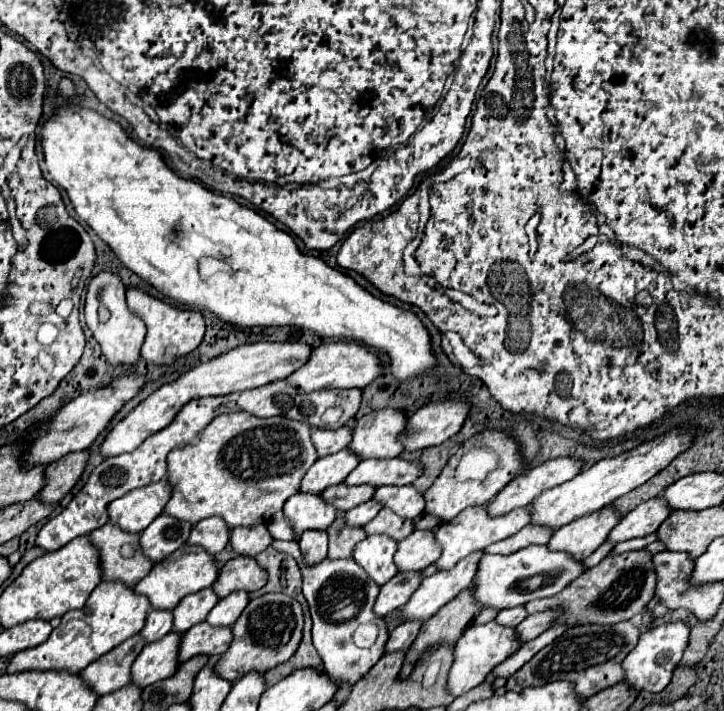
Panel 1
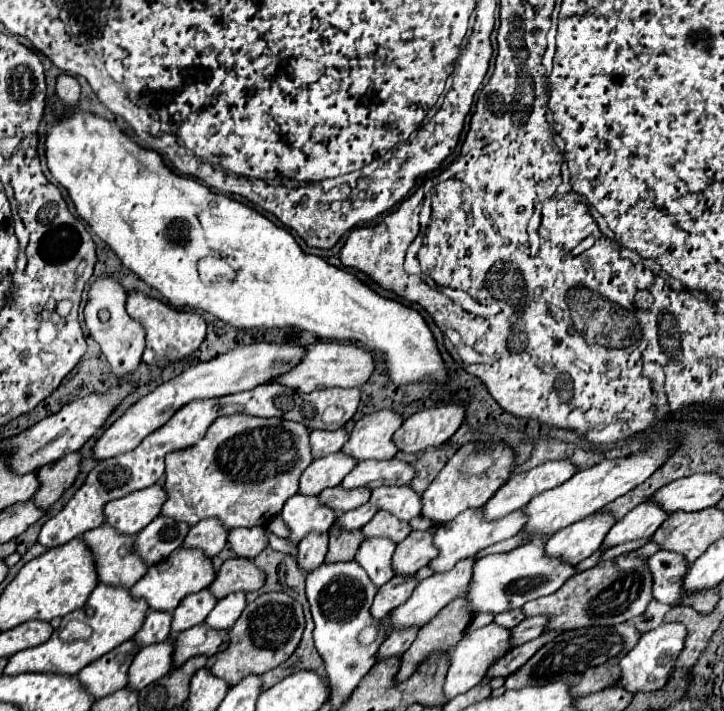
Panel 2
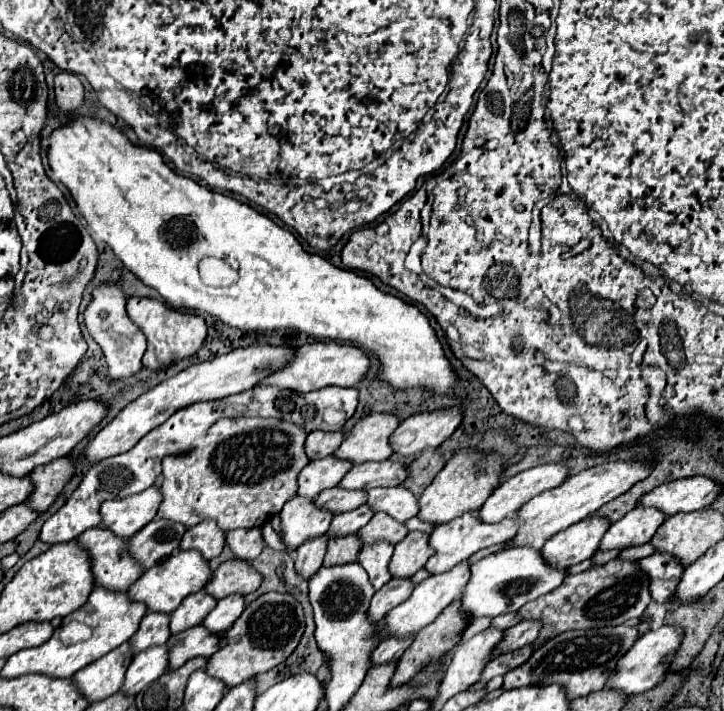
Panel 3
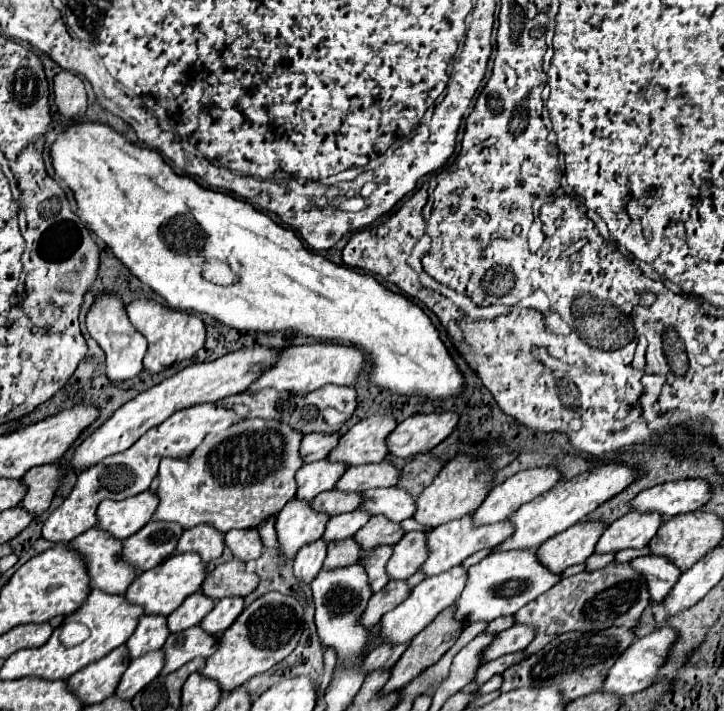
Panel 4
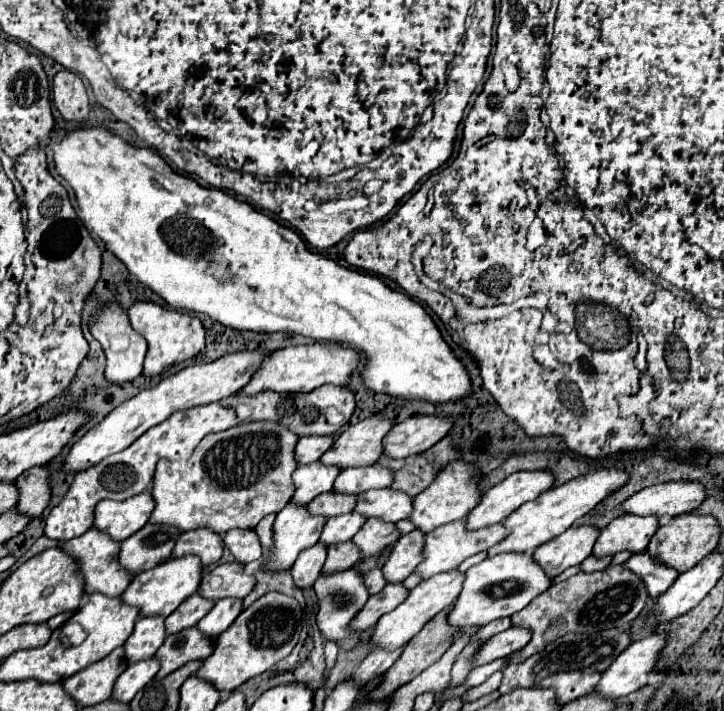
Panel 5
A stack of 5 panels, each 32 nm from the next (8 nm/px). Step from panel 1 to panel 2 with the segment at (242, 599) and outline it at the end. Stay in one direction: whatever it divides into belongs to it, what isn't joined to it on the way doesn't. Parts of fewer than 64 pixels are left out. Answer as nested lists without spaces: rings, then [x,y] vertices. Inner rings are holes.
[[[230,594],[218,600],[214,610],[208,614],[206,624],[216,630],[228,630],[240,618],[244,606],[246,606],[246,594]]]

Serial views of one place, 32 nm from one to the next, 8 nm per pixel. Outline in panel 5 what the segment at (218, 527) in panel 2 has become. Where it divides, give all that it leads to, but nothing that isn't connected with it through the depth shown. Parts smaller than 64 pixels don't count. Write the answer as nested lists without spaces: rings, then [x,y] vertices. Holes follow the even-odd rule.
[[[198,528],[198,530],[180,534],[172,556],[178,558],[182,554],[198,554],[202,564],[208,566],[208,564],[220,560],[222,548],[224,548],[224,544],[220,542],[220,534],[216,534],[210,528]]]

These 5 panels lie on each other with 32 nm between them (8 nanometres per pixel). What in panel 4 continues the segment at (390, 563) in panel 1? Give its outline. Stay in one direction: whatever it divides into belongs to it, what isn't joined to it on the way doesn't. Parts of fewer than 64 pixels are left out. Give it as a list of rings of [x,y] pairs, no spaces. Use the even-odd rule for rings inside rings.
[[[388,544],[376,546],[374,550],[362,552],[362,556],[360,556],[360,562],[366,566],[368,582],[374,592],[382,590],[386,586],[386,582],[390,580],[386,574],[386,562],[390,560],[390,556],[392,556],[392,546],[388,546]]]

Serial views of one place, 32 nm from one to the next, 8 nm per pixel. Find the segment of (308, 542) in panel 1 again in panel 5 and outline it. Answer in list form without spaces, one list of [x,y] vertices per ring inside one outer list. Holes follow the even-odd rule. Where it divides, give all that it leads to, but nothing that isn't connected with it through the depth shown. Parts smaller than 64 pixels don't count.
[[[316,542],[310,546],[310,550],[302,550],[298,556],[298,562],[292,566],[292,576],[298,588],[310,588],[314,584],[314,578],[318,578],[322,566],[326,560],[326,546],[322,542]]]

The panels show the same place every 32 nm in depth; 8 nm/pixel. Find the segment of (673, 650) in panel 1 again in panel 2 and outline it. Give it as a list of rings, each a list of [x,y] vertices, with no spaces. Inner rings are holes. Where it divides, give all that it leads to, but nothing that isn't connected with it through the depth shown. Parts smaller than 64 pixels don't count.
[[[680,622],[662,624],[662,626],[658,626],[658,628],[654,628],[654,630],[646,632],[646,634],[642,634],[638,644],[620,662],[624,674],[622,674],[620,682],[618,682],[618,686],[624,686],[632,694],[664,688],[670,674],[672,674],[672,668],[674,668],[674,664],[678,660],[678,654],[682,652],[684,640],[686,640],[686,626],[682,626]]]

